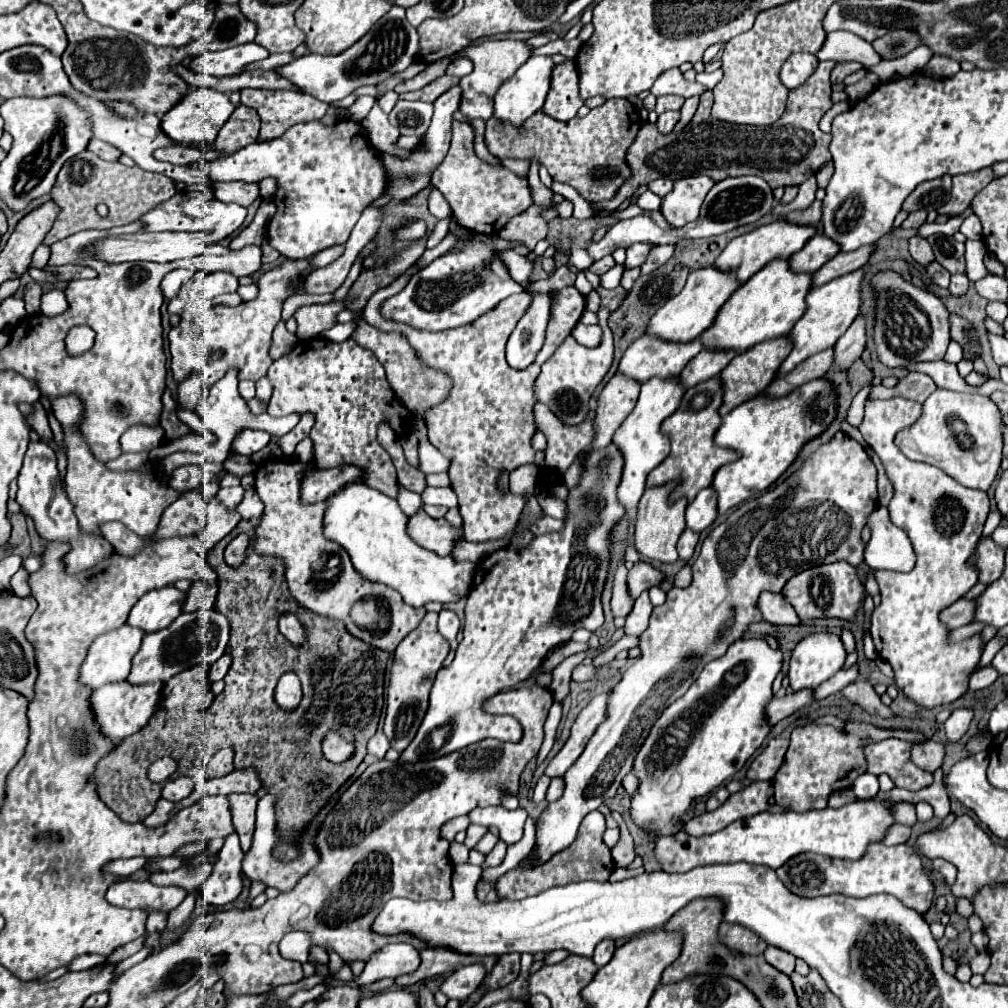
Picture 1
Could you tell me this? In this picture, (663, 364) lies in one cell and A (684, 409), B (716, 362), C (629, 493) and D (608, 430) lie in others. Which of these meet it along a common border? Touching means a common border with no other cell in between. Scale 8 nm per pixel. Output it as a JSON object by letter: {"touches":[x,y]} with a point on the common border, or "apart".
{"A":"apart","B":{"touches":[689,361]},"C":{"touches":[659,378]},"D":{"touches":[629,378]}}

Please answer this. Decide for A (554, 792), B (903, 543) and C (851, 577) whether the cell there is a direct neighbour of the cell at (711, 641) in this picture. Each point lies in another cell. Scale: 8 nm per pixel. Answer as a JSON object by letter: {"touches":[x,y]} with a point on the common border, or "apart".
{"A":{"touches":[562,792]},"B":{"touches":[869,511]},"C":{"touches":[819,565]}}

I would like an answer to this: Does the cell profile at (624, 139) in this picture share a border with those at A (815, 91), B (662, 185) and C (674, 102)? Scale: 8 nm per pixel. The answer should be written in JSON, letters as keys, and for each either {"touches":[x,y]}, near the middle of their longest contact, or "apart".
{"A":{"touches":[629,166]},"B":"apart","C":"apart"}

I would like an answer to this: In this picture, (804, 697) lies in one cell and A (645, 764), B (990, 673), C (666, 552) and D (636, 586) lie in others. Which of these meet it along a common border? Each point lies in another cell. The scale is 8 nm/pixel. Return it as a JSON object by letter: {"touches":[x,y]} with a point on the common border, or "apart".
{"A":{"touches":[765,712]},"B":"apart","C":"apart","D":"apart"}

